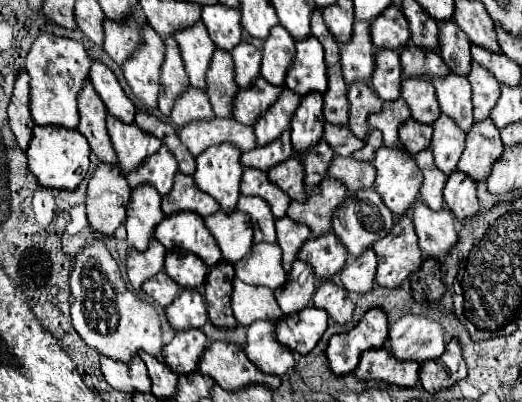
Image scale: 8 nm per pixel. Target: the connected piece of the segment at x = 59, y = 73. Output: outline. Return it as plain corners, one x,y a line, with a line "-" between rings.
41,33
35,39
27,53
25,69
31,77
31,117
37,125
59,125
65,129
77,129
77,93
81,91
83,81
89,75
89,67
91,59
79,41
57,37
51,33

